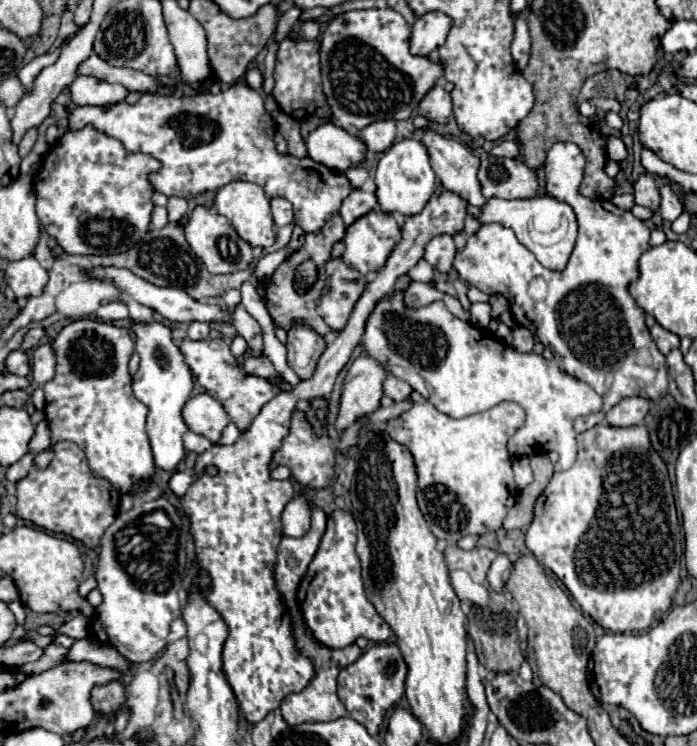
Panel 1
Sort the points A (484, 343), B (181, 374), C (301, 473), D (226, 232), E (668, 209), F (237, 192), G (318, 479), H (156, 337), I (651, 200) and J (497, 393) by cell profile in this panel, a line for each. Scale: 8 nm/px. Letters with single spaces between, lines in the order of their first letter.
A J
B H
C G
D
E
F
I

